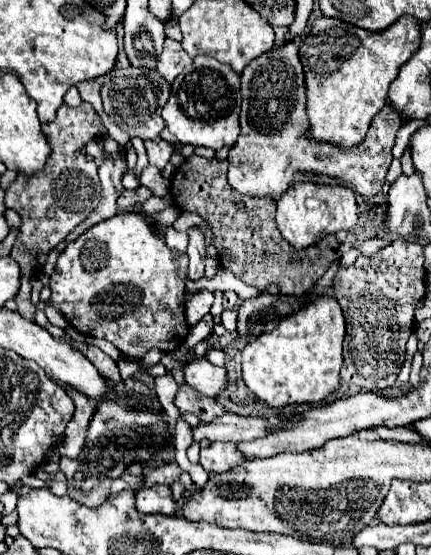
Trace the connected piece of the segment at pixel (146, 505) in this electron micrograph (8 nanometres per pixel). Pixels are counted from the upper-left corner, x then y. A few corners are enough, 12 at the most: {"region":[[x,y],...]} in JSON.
{"region":[[145,485],[135,491],[141,513],[175,515],[169,485]]}

